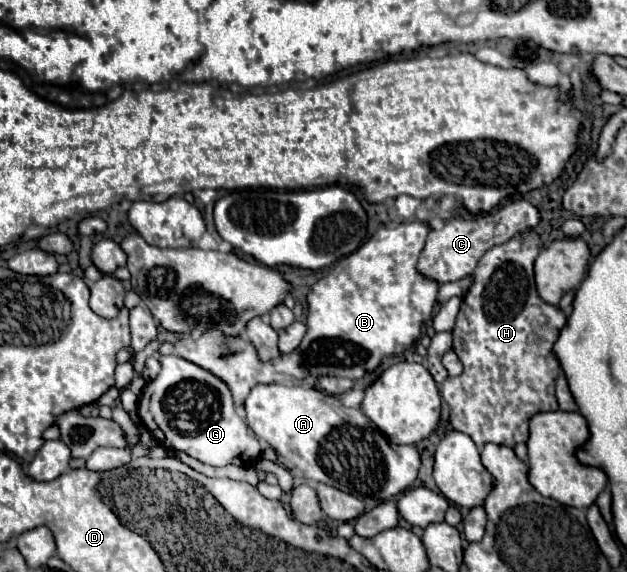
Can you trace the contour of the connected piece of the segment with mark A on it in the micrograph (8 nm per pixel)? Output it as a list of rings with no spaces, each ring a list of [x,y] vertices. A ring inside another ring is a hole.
[[[257,384],[251,388],[245,400],[247,424],[257,438],[271,444],[283,460],[299,468],[307,480],[323,482],[339,488],[341,492],[353,494],[359,500],[391,500],[417,478],[419,470],[419,452],[415,446],[393,446],[389,440],[371,424],[371,420],[355,408],[343,404],[329,404],[331,398],[319,392],[317,388],[303,386],[285,386],[285,384]]]

